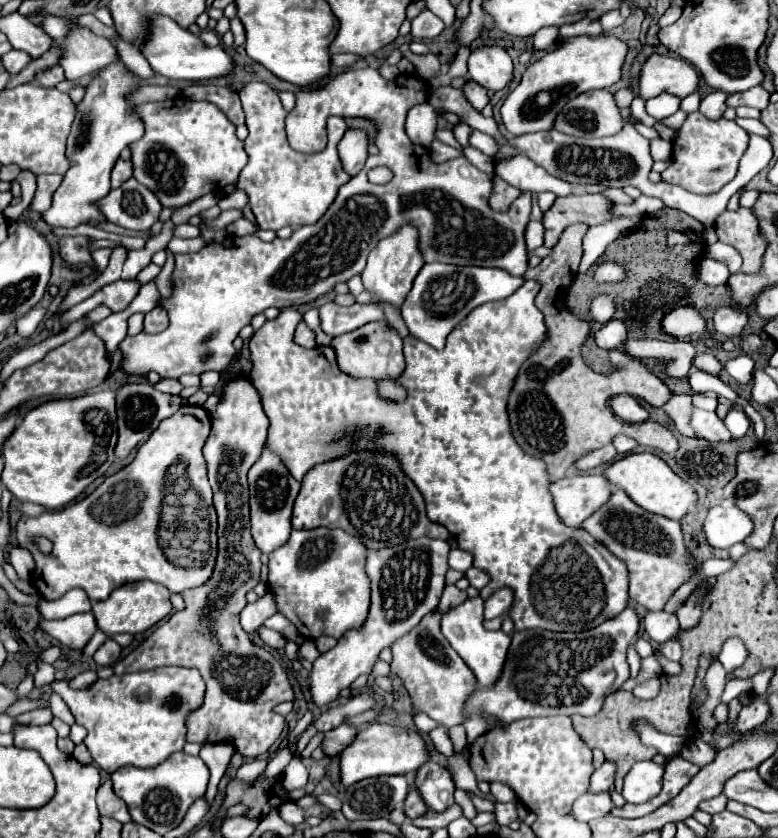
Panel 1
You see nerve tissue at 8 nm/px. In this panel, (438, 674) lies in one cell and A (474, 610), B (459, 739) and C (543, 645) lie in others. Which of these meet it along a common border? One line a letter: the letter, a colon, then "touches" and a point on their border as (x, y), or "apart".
A: touches (457, 652)
B: touches (454, 726)
C: touches (464, 703)

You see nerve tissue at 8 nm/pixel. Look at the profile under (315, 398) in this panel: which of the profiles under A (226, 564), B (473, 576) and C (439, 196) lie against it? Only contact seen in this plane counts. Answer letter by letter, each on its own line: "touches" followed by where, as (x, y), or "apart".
A: touches (262, 406)
B: touches (485, 572)
C: touches (288, 307)

